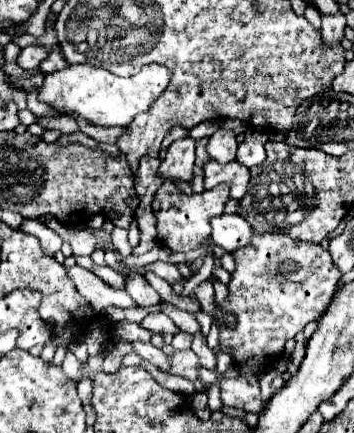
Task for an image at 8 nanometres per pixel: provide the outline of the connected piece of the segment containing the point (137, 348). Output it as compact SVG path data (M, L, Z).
M134 341L134 343L130 343L130 345L132 345L132 351L134 351L136 355L140 355L142 359L150 361L152 365L156 365L156 367L160 367L160 369L168 369L168 357L164 355L162 349L154 347L152 343L138 343L138 341Z

